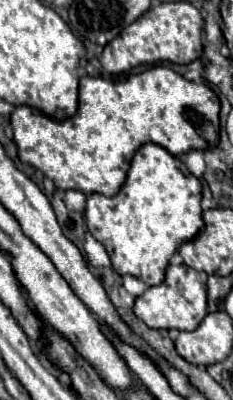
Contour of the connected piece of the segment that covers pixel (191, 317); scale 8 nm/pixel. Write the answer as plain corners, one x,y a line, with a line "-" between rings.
170,265
166,269
166,279
156,285
148,287
134,303
134,313
152,329
178,329
178,331
192,331
200,325
206,317
206,285
200,281
198,271
186,265

